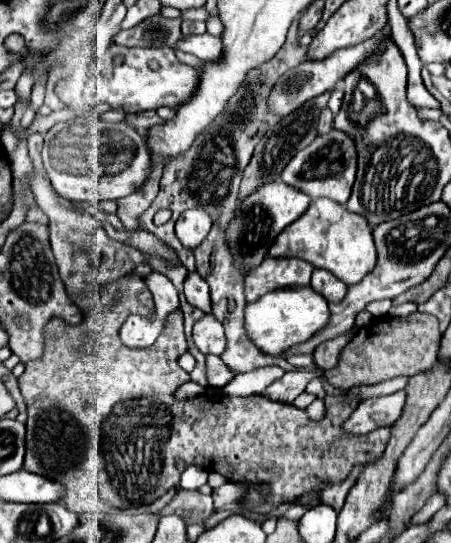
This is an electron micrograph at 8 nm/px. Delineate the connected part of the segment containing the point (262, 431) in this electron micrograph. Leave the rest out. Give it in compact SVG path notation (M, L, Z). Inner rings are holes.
M127 274L127 276L125 276L125 278L121 278L121 280L115 280L115 282L111 282L111 284L107 284L107 286L101 286L101 288L93 288L93 290L91 290L91 292L89 292L89 296L77 296L77 306L79 306L79 308L81 308L81 312L82 312L82 314L83 314L83 324L79 324L79 326L71 326L71 324L67 324L67 322L65 322L65 320L49 320L49 322L47 322L47 324L45 324L45 352L43 352L43 356L41 356L41 358L39 358L39 360L35 360L35 362L29 362L29 364L27 364L27 366L25 366L25 372L23 372L23 374L21 374L21 378L19 378L19 388L21 388L21 394L23 394L23 398L25 398L25 404L27 404L27 424L25 424L25 426L27 426L27 454L25 454L25 464L23 464L23 468L25 468L25 470L31 470L31 472L35 472L35 474L41 474L41 476L45 476L45 478L49 478L49 480L59 480L59 482L63 482L63 484L65 484L65 486L67 486L67 496L65 496L65 503L64 503L64 502L62 502L62 500L61 500L61 502L51 502L51 504L63 504L63 505L64 505L64 506L65 506L65 508L67 508L67 510L73 510L73 511L71 511L71 512L75 512L75 514L77 514L77 517L78 517L78 520L79 520L79 522L81 522L81 520L87 520L87 519L88 519L88 517L89 517L89 520L91 520L91 518L93 518L93 520L99 520L99 515L97 515L97 514L99 514L99 498L103 498L103 500L105 500L105 502L107 502L107 504L109 504L109 506L115 506L115 508L121 508L121 510L125 510L125 508L135 508L135 506L145 506L145 504L151 504L151 502L155 502L155 500L157 500L157 498L159 498L159 496L163 496L163 494L165 494L165 492L167 492L167 490L169 490L169 488L173 488L173 486L175 486L175 484L177 484L177 482L179 482L179 476L181 476L181 472L183 472L183 470L185 470L185 468L187 468L187 466L193 466L193 464L199 464L199 462L195 462L195 460L207 460L207 470L213 470L213 472L219 472L219 474L223 474L223 476L225 476L225 478L227 478L227 480L229 480L229 482L233 482L233 484L245 484L245 500L243 500L243 502L245 502L245 504L247 504L247 506L251 506L251 508L255 508L255 512L261 512L261 514L265 514L265 512L271 512L271 510L273 510L273 508L275 508L275 506L279 506L279 504L283 504L283 502L285 502L285 500L293 500L293 498L295 498L295 496L301 496L301 494L305 494L305 492L311 492L311 488L313 488L313 486L317 486L317 484L319 484L319 482L321 482L321 480L325 480L325 478L329 478L329 480L331 480L331 482L333 482L333 484L337 484L337 482L341 482L341 480L343 480L343 478L345 478L345 476L347 476L347 474L349 474L349 472L351 472L351 470L353 470L353 468L355 468L355 466L359 466L359 464L369 464L369 462L373 462L373 460L379 460L379 458L381 458L381 452L383 452L383 450L385 450L385 444L387 444L387 442L389 442L389 436L391 436L391 426L385 426L385 428L377 428L377 430L373 430L373 432L367 432L367 434L365 434L365 436L345 436L345 432L341 432L341 424L343 424L343 422L345 422L345 420L347 420L347 418L349 418L349 416L351 416L351 412L353 412L353 408L355 408L355 406L357 406L357 404L359 404L359 400L357 400L357 398L349 398L349 396L347 396L347 394L337 394L337 396L327 396L327 398L325 398L325 406L327 406L327 414L325 414L325 418L323 418L323 420L321 420L321 422L315 422L315 420L311 420L311 418L309 418L309 416L307 416L307 414L305 414L305 410L299 410L299 408L295 408L295 406L291 406L291 404L281 404L281 402L273 402L273 400L269 400L269 398L265 398L265 396L261 396L261 394L259 394L259 396L245 396L245 398L239 398L239 396L237 396L237 398L235 398L235 396L231 396L231 398L229 398L229 396L225 396L225 394L221 394L221 396L219 396L219 398L209 398L209 396L197 396L197 398L187 398L187 400L177 400L177 398L175 398L175 390L177 390L177 388L179 388L179 386L181 386L181 384L185 384L185 382L189 382L189 374L187 374L187 372L185 372L185 370L183 370L183 368L181 368L181 366L179 366L179 364L177 364L177 360L179 360L179 356L181 356L181 354L185 354L185 352L187 352L187 340L185 340L185 334L183 334L183 318L181 318L181 312L175 312L175 314L173 314L173 316L169 316L169 320L167 320L167 326L165 326L165 330L163 330L163 332L161 332L161 336L159 336L159 338L157 338L157 340L155 340L155 344L153 344L153 346L149 346L149 348L143 348L143 350L135 350L135 348L129 348L129 346L125 346L125 344L123 344L123 342L121 342L121 344L120 344L120 336L119 336L119 329L120 329L120 328L121 328L121 326L122 326L122 324L123 324L123 322L125 322L125 318L127 318L127 316L131 316L131 314L139 314L139 316L151 316L151 312L153 312L153 310L155 310L155 306L153 306L153 298L151 298L151 292L149 292L149 288L147 288L147 284L145 284L145 280L143 280L143 278L141 278L141 276L137 276L137 274ZM83 340L85 340L85 342L87 342L87 340L93 340L93 342L95 342L95 352L93 352L93 354L89 354L89 356L87 356L87 354L79 354L79 352L77 352L77 346L79 346L79 344L81 344L81 342L83 342ZM263 486L269 486L269 494L263 494L263 492L261 492L261 488L263 488Z

